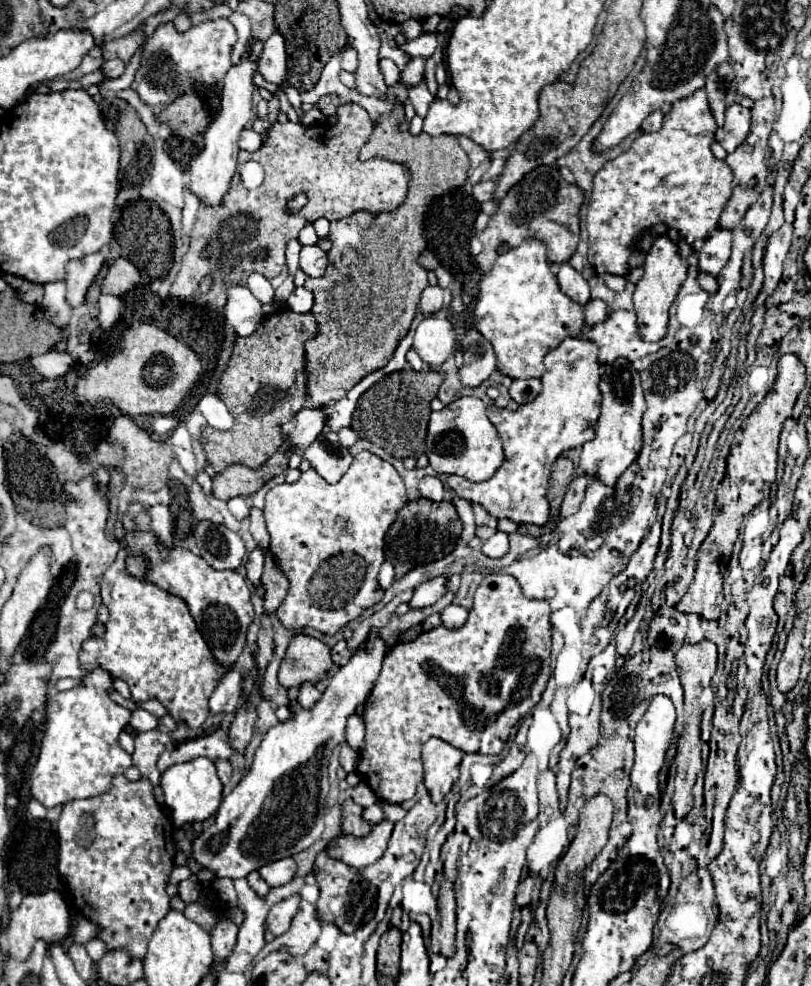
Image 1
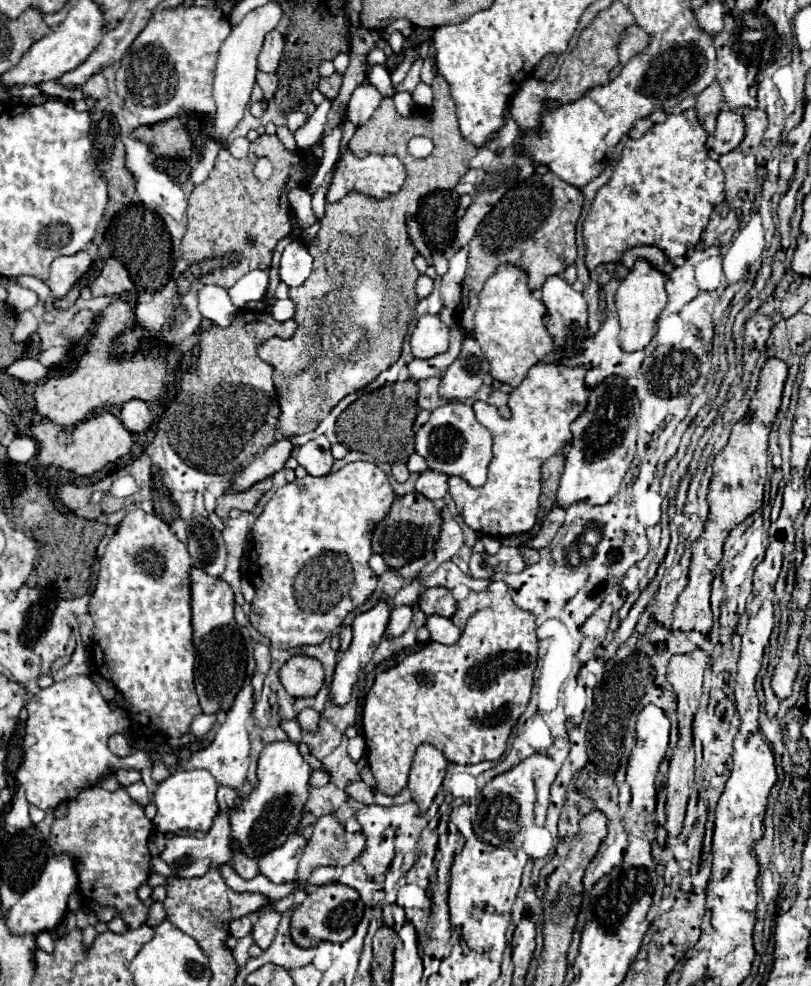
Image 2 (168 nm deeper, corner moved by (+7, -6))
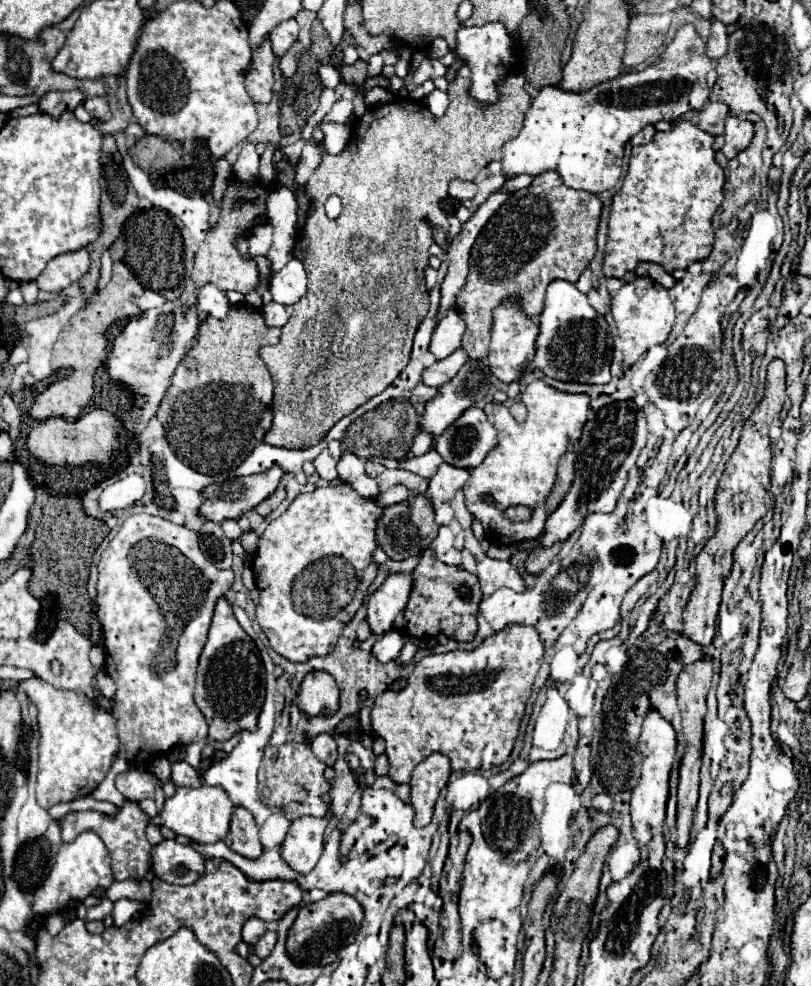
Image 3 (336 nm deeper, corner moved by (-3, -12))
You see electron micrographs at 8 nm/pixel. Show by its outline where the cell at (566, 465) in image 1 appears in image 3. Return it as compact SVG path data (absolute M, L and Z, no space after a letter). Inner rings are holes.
M566 452L560 462L558 462L558 478L554 484L554 494L558 494L560 498L564 498L570 490L570 484L574 480L574 452Z

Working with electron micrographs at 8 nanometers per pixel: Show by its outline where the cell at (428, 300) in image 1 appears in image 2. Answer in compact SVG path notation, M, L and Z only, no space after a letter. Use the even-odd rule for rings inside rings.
M420 274L418 280L416 280L416 292L418 292L418 298L426 298L430 292L432 292L432 278L428 278L426 274Z

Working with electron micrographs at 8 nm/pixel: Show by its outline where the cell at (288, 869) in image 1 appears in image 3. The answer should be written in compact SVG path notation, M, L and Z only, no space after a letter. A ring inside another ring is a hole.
M330 811L324 818L304 816L290 824L280 854L286 860L286 864L298 874L308 874L316 866L324 848L322 836L329 818Z

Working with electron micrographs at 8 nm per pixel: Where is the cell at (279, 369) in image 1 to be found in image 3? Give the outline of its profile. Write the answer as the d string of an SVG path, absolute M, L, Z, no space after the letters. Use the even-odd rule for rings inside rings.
M236 304L230 308L226 320L216 320L208 316L200 324L200 332L196 336L196 346L188 352L200 360L196 372L186 372L184 366L176 368L172 378L172 386L168 388L160 408L158 420L166 428L166 438L176 452L176 456L200 474L222 474L236 470L244 458L254 450L256 444L264 440L264 434L272 428L272 396L274 396L274 382L272 376L258 356L258 344L276 344L280 340L280 328L264 326L264 318L260 310L254 310L248 304Z

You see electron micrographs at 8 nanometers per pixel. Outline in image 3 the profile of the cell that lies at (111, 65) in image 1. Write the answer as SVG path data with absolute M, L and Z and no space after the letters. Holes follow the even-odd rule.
M104 96L86 98L86 100L84 100L84 108L86 108L94 118L100 118L100 120L110 120L110 116L112 116L110 106L108 106L108 102L106 102Z

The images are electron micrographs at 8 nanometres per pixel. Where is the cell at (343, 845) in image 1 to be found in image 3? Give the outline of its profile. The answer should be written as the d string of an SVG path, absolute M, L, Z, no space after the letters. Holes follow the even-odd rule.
M250 918L242 928L242 940L246 944L256 944L258 938L268 930L268 924L260 918Z

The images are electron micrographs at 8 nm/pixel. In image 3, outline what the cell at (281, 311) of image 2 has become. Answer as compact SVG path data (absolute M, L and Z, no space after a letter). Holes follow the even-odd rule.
M266 302L264 304L264 320L268 326L284 326L288 322L288 314L286 308L276 304L276 302Z

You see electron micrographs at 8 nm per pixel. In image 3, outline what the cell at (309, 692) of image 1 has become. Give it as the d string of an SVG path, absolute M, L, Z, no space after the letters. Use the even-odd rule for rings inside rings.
M326 732L318 734L312 740L312 750L314 750L318 760L326 762L328 766L334 764L334 760L336 760L336 742L334 742L334 738L330 734L326 734Z

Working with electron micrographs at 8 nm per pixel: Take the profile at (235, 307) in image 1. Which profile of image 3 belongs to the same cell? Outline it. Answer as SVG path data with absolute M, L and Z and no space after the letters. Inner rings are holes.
M208 284L208 286L202 286L200 292L198 292L198 304L196 308L208 316L214 316L214 318L226 318L228 316L228 310L230 310L230 300L226 298L226 294Z

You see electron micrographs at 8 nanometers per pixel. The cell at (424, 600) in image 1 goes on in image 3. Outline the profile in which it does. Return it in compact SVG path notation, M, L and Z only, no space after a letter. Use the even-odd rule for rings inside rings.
M406 628L402 630L390 630L388 634L384 634L374 646L372 646L372 654L380 660L380 662L390 662L394 658L400 656L402 646L408 642L410 634Z

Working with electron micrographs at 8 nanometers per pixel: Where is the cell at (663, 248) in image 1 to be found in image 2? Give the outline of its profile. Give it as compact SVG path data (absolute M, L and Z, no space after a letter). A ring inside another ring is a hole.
M636 260L630 274L620 282L614 304L616 304L616 316L620 320L620 348L624 352L636 352L648 346L656 332L656 320L660 312L666 306L666 290L664 290L664 274L658 272L654 266L650 266L646 260Z

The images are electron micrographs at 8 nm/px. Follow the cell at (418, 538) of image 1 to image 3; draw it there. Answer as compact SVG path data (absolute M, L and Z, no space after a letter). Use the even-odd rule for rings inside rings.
M414 496L400 504L384 508L382 518L376 528L376 542L388 554L388 558L404 560L410 556L420 556L432 544L438 534L438 524L434 522L434 508L426 496Z

